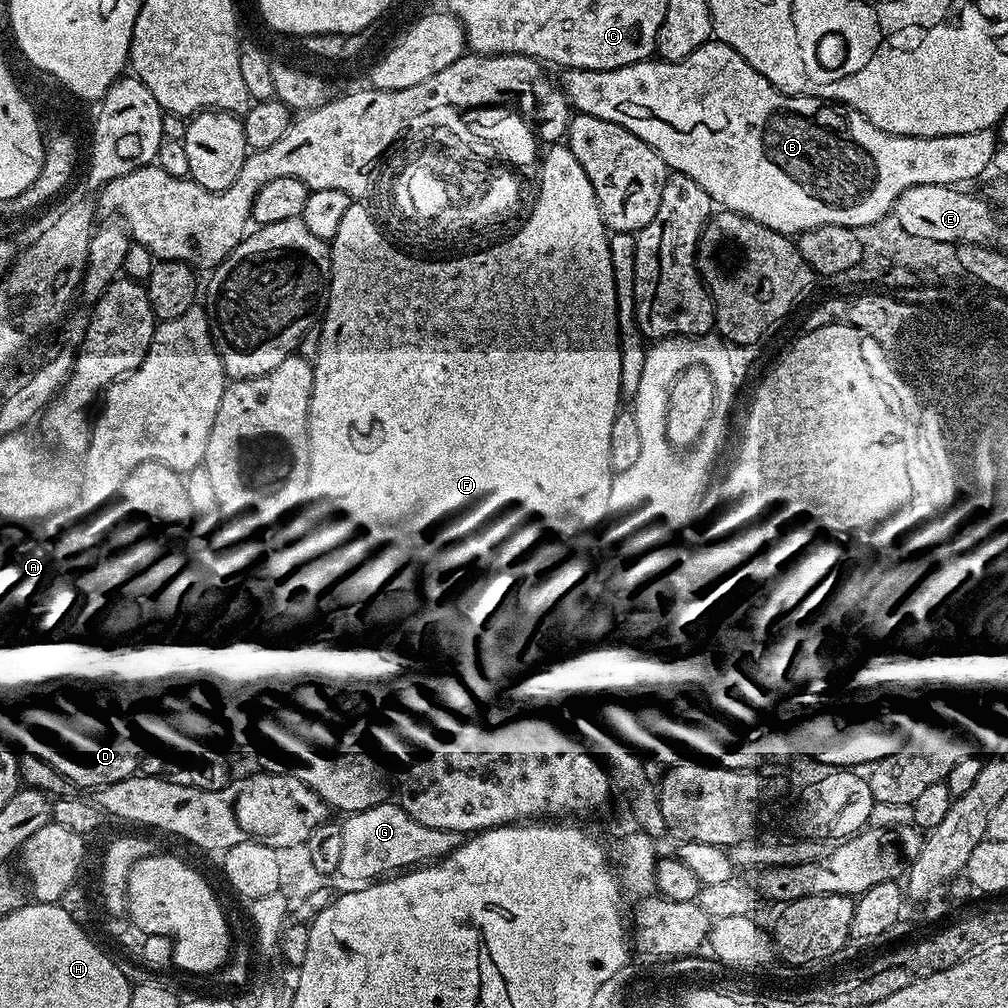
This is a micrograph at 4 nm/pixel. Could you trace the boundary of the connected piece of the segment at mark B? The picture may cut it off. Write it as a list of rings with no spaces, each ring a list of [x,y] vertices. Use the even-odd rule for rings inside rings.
[[[719,42],[703,44],[694,54],[690,54],[681,60],[666,61],[659,58],[649,58],[622,66],[614,70],[582,70],[581,68],[563,69],[564,77],[558,80],[558,87],[568,99],[569,105],[581,116],[593,116],[602,118],[606,122],[614,122],[624,127],[628,120],[632,124],[684,124],[684,160],[688,160],[688,176],[710,194],[713,205],[729,212],[737,212],[740,216],[750,218],[762,226],[766,226],[775,232],[785,234],[799,234],[817,228],[818,226],[846,226],[856,228],[858,226],[870,226],[891,213],[896,205],[896,199],[910,186],[930,186],[931,184],[947,184],[949,186],[964,186],[967,180],[976,180],[992,164],[998,149],[998,136],[991,128],[978,130],[970,134],[950,134],[938,138],[922,138],[921,136],[899,136],[878,130],[870,118],[866,118],[858,110],[849,108],[847,104],[821,100],[819,96],[787,96],[780,92],[766,79],[742,54],[738,54],[730,46]]]

